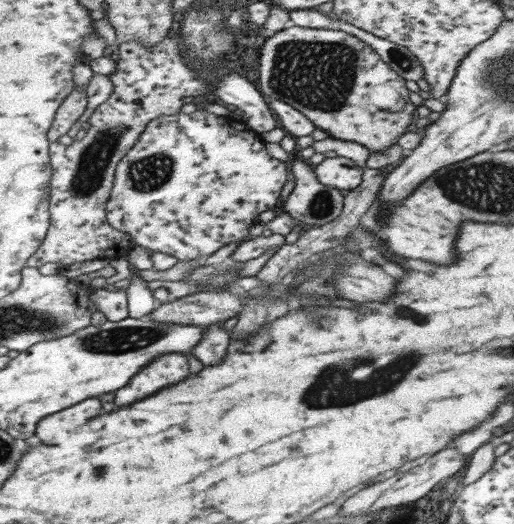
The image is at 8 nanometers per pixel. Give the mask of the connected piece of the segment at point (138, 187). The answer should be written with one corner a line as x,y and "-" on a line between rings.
194,110
189,114
178,112
173,115
165,115
154,118
149,121
145,129
139,134
135,144
127,151
125,156
117,163
114,170
114,181
110,190
110,197
105,203
106,221
109,226
121,232
124,236
129,236
132,244
146,248
155,252
162,252
169,256
175,257
179,261
189,261
200,256
209,256
218,248
224,247
230,242
249,238
248,228
255,223
259,223
257,216
264,210
269,210
275,206
279,191
283,183
289,179
289,168
285,162
271,157
264,147
264,142
260,139
259,134
248,128
245,122
232,119
229,116
215,116
206,110

